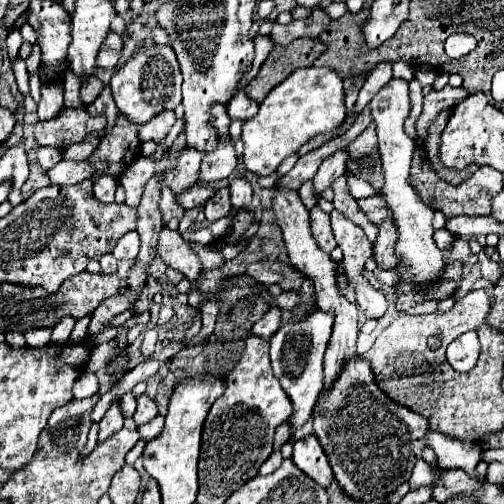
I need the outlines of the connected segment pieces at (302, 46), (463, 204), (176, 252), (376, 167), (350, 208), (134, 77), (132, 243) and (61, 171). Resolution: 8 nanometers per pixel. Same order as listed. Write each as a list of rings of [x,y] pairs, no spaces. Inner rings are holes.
[[[299,38],[289,42],[289,46],[275,46],[267,60],[263,62],[259,74],[245,88],[247,96],[261,102],[279,82],[283,82],[293,70],[311,66],[315,58],[325,50],[321,40]]]
[[[421,144],[421,150],[417,150],[413,154],[413,166],[411,166],[411,182],[413,182],[413,188],[417,190],[417,194],[421,196],[421,200],[431,206],[431,208],[437,208],[441,210],[447,218],[453,218],[453,216],[487,216],[491,212],[491,206],[489,206],[489,196],[497,194],[501,188],[503,188],[503,180],[501,180],[501,172],[493,170],[491,166],[481,166],[477,172],[475,172],[475,178],[469,178],[465,180],[461,186],[451,186],[447,182],[443,182],[441,178],[437,178],[437,174],[433,172],[429,160],[427,160],[427,154],[423,150],[423,144]]]
[[[167,226],[161,228],[159,232],[159,240],[157,240],[157,248],[155,254],[171,268],[179,270],[187,280],[197,280],[199,274],[203,272],[201,262],[197,258],[197,254],[189,248],[189,244],[181,238],[179,232],[169,230]]]
[[[371,124],[369,130],[363,130],[355,142],[351,142],[347,148],[345,148],[349,160],[347,160],[347,172],[369,182],[375,190],[381,190],[381,160],[379,160],[379,154],[377,154],[377,134],[375,134],[375,126]]]
[[[345,176],[337,178],[331,188],[333,188],[333,192],[335,192],[333,206],[335,206],[343,216],[349,216],[349,220],[353,220],[359,228],[363,228],[363,232],[365,232],[365,236],[369,238],[369,242],[375,242],[375,238],[377,238],[377,226],[373,226],[373,224],[365,218],[365,214],[359,210],[355,198],[353,198],[353,196],[349,194],[349,190],[347,190]]]
[[[155,42],[137,46],[135,54],[113,72],[109,84],[119,112],[139,124],[145,124],[155,114],[173,110],[177,104],[181,104],[181,70],[175,52],[173,48]]]
[[[135,230],[121,236],[117,246],[113,248],[113,256],[117,260],[135,260],[137,254],[139,254],[139,234]]]
[[[61,160],[59,164],[55,164],[47,176],[51,180],[53,186],[65,186],[65,184],[77,184],[81,180],[87,180],[91,178],[93,170],[97,170],[95,166],[89,166],[89,162],[67,162],[67,160]]]

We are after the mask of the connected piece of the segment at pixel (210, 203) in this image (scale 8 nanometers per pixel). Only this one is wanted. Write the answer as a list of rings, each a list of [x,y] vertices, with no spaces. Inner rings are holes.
[[[219,188],[207,202],[205,202],[205,218],[209,222],[215,222],[223,218],[231,210],[231,198],[229,188]]]

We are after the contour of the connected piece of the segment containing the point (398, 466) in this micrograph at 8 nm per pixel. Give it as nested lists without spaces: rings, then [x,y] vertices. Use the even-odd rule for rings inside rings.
[[[355,354],[349,362],[343,364],[331,388],[321,390],[319,400],[313,408],[313,434],[323,444],[335,480],[341,484],[345,494],[353,494],[353,498],[365,498],[365,502],[379,496],[387,496],[397,490],[405,480],[409,480],[413,464],[421,456],[421,448],[425,446],[423,436],[427,428],[427,418],[393,402],[385,392],[381,392],[375,382],[371,364],[361,358],[361,354]]]

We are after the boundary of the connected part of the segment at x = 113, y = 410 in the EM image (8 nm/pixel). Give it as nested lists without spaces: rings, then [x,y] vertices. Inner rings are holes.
[[[115,400],[115,402],[109,406],[109,410],[107,410],[107,414],[103,416],[103,420],[99,422],[99,426],[101,426],[101,430],[99,430],[99,440],[105,440],[109,434],[113,434],[113,432],[117,432],[117,430],[123,428],[123,414],[121,414],[121,406],[119,406],[119,404],[121,404],[121,402]]]

